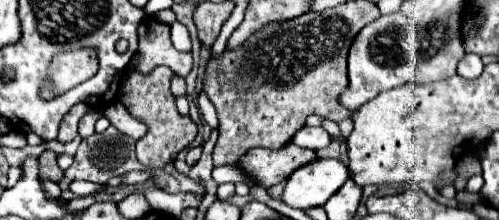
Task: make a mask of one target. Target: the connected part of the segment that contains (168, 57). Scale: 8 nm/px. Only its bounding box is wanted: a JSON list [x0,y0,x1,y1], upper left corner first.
[136,16,192,78]

